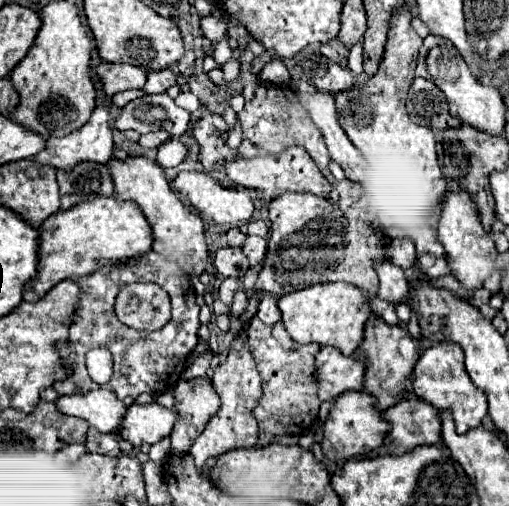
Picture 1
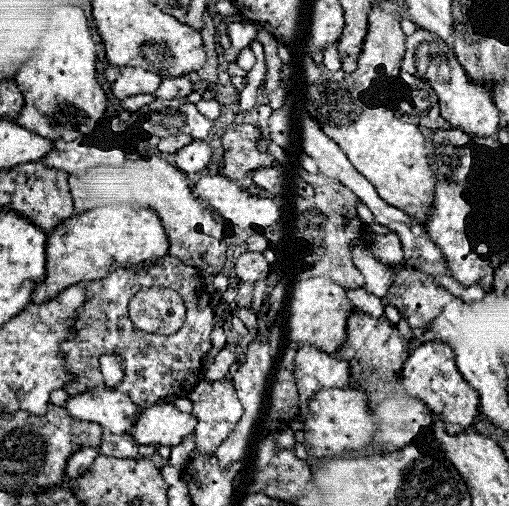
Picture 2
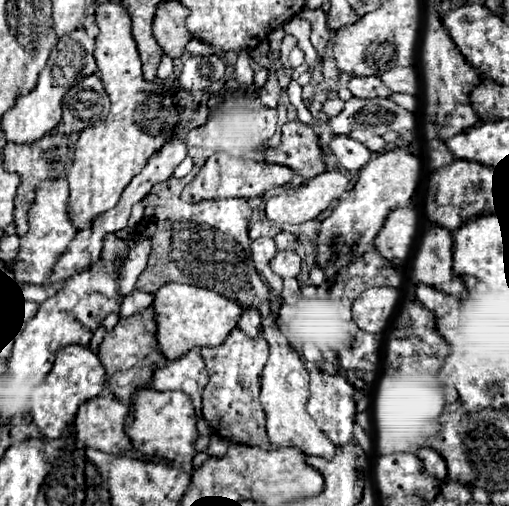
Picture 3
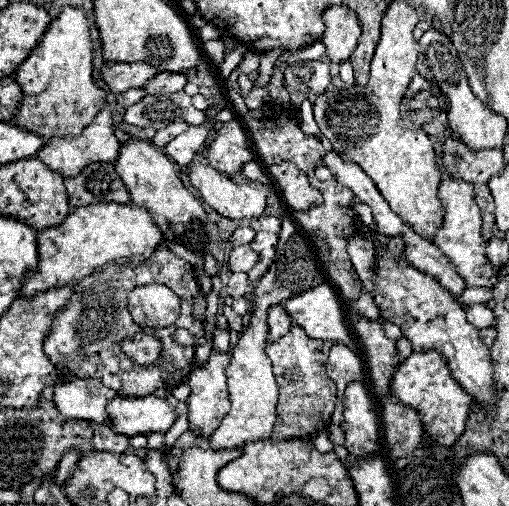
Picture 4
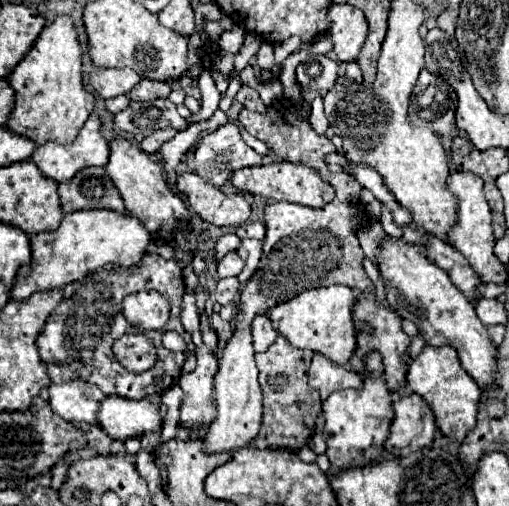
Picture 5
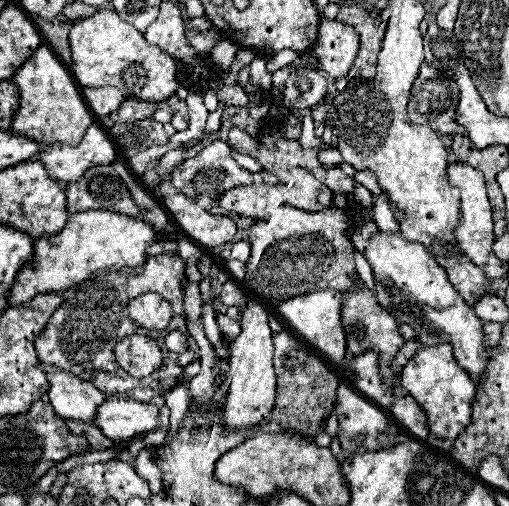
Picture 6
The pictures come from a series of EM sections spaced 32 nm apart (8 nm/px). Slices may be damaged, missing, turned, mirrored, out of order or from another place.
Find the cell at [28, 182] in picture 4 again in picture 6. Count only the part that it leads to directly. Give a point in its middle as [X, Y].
[24, 196]

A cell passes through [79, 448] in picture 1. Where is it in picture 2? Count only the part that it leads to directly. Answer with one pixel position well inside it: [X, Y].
[78, 468]

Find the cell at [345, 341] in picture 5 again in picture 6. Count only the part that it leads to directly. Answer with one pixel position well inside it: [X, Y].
[308, 327]

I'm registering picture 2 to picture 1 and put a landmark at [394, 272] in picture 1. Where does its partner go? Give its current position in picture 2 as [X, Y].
[380, 269]

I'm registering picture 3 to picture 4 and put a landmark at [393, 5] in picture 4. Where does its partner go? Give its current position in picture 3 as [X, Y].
[118, 2]

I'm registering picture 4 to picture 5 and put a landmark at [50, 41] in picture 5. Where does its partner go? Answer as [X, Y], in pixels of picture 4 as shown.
[57, 38]

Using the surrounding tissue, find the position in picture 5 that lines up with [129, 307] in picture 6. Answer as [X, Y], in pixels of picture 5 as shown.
[126, 305]

